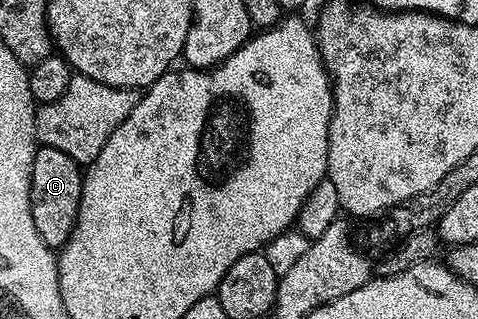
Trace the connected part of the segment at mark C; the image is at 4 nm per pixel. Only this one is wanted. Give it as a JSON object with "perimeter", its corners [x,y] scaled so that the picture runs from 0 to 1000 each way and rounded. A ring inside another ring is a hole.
{"perimeter":[[[107,458],[73,467],[63,555],[63,649],[67,702],[75,702],[75,727],[84,727],[96,771],[130,777],[144,755],[163,690],[174,555],[165,511],[155,508],[151,489]]]}

